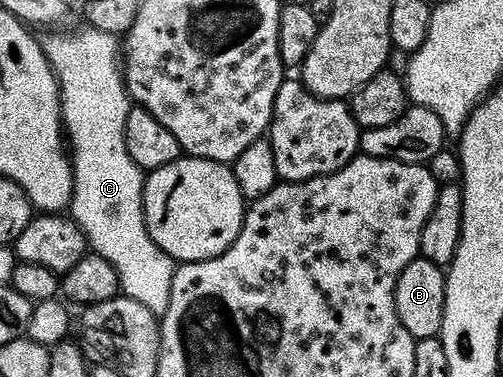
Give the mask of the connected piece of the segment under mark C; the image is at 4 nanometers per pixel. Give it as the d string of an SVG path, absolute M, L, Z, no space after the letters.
M83 25L81 29L74 30L71 34L50 32L47 33L50 34L47 38L41 39L42 51L50 61L52 72L58 81L58 93L62 100L62 125L68 139L70 169L74 172L68 214L82 230L89 249L104 256L104 260L108 260L108 264L116 268L119 283L130 282L129 297L151 308L165 308L172 292L176 263L155 244L148 232L142 211L144 172L134 163L132 156L128 156L128 148L124 144L124 120L128 120L132 99L122 77L120 42L115 35L100 32L91 26Z

